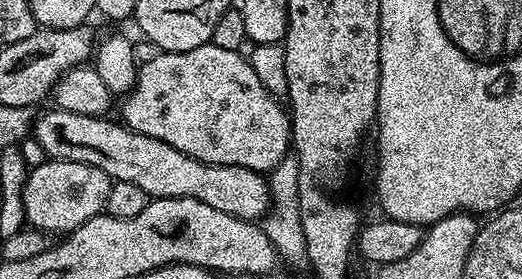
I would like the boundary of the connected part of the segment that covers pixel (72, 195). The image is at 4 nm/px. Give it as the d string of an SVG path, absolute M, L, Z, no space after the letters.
M46 159L44 164L33 167L28 173L24 187L24 218L31 227L40 232L71 234L75 228L82 226L90 218L101 215L106 206L113 181L98 166L86 166L86 162L66 162L65 160Z

